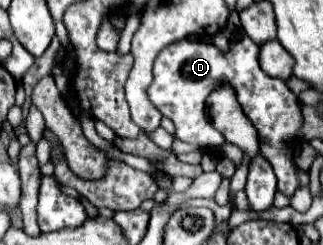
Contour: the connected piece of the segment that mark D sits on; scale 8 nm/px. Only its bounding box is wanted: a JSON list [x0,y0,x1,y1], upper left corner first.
[148,34,302,196]

